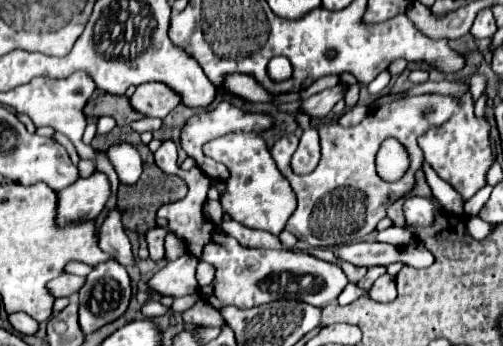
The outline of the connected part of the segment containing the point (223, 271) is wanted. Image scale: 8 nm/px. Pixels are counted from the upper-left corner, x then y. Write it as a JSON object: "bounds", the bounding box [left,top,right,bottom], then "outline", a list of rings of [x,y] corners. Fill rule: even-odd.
{"bounds":[154,140,348,308],"outline":[[[172,140],[162,142],[162,146],[154,152],[156,164],[166,174],[176,174],[188,184],[188,194],[182,200],[162,204],[158,208],[158,218],[168,218],[168,228],[186,242],[188,252],[194,254],[198,260],[210,262],[216,266],[216,278],[210,286],[200,288],[206,302],[214,308],[224,308],[228,304],[238,308],[252,308],[266,302],[274,302],[280,298],[296,298],[306,304],[324,308],[330,302],[336,302],[340,292],[346,288],[348,278],[338,264],[324,262],[314,256],[294,254],[286,250],[254,250],[244,248],[232,236],[220,234],[214,224],[208,224],[204,218],[204,202],[210,188],[210,178],[204,172],[184,172],[176,164],[176,144]]]}

